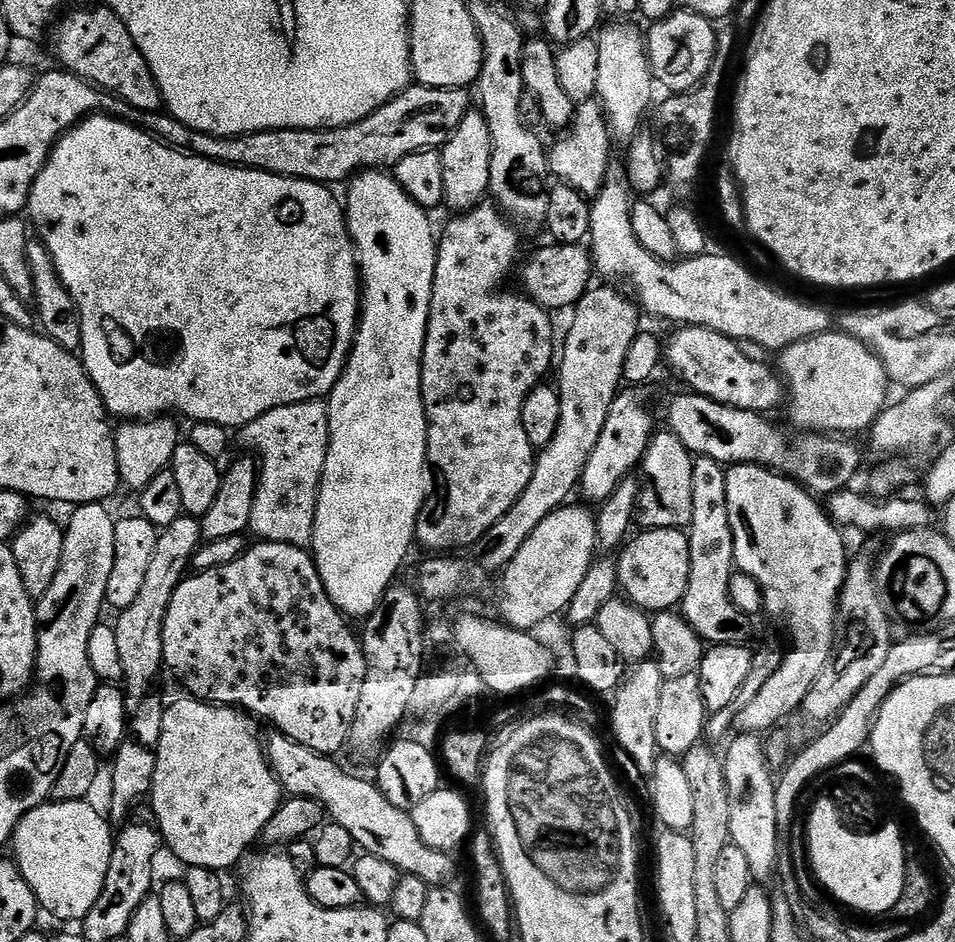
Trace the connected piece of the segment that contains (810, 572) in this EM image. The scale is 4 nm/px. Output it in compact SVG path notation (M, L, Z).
M734 464L726 471L726 510L730 510L732 558L739 571L750 574L764 592L764 612L772 615L788 631L792 648L785 651L782 666L762 686L758 698L743 708L734 725L740 734L765 734L804 707L806 694L824 674L824 668L838 644L838 605L850 555L844 549L845 533L833 524L825 505L807 488L787 476L760 464Z

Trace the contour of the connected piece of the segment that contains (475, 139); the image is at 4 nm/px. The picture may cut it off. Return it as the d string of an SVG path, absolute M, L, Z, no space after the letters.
M469 110L459 126L449 135L448 141L440 152L442 170L442 190L444 204L459 214L475 208L489 195L490 186L490 132L486 118L478 110Z

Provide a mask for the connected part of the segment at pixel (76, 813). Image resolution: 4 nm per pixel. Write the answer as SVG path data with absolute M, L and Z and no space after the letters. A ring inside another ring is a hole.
M88 800L45 802L20 819L11 838L11 855L20 868L22 878L28 883L30 890L34 890L37 905L60 920L83 921L90 914L90 910L94 910L98 894L102 894L106 870L110 870L110 854L114 847L114 828L111 828L113 825L109 817L105 813L104 816Z

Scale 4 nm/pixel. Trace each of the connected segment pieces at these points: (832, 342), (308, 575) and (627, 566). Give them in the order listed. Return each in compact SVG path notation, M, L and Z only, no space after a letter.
M829 330L811 336L791 344L779 356L778 372L786 385L791 427L801 433L867 433L889 403L890 381L882 362L871 348L845 332Z
M256 542L253 548L251 545L242 555L234 558L234 562L226 562L226 566L214 566L214 570L185 576L178 590L174 590L174 598L170 598L166 622L162 626L164 663L167 671L172 671L192 691L189 693L195 699L217 706L231 706L253 717L261 716L266 723L272 724L268 726L294 742L323 756L335 757L336 752L345 751L350 726L354 722L354 710L358 710L358 694L362 694L362 682L366 678L366 658L361 637L357 633L355 636L347 623L351 624L344 613L337 610L334 602L330 602L330 594L326 594L326 586L318 574L316 562L308 548L299 548L293 544Z
M679 528L637 531L623 545L616 565L619 591L630 603L649 614L675 609L683 601L686 586L690 582L690 542L687 531Z

